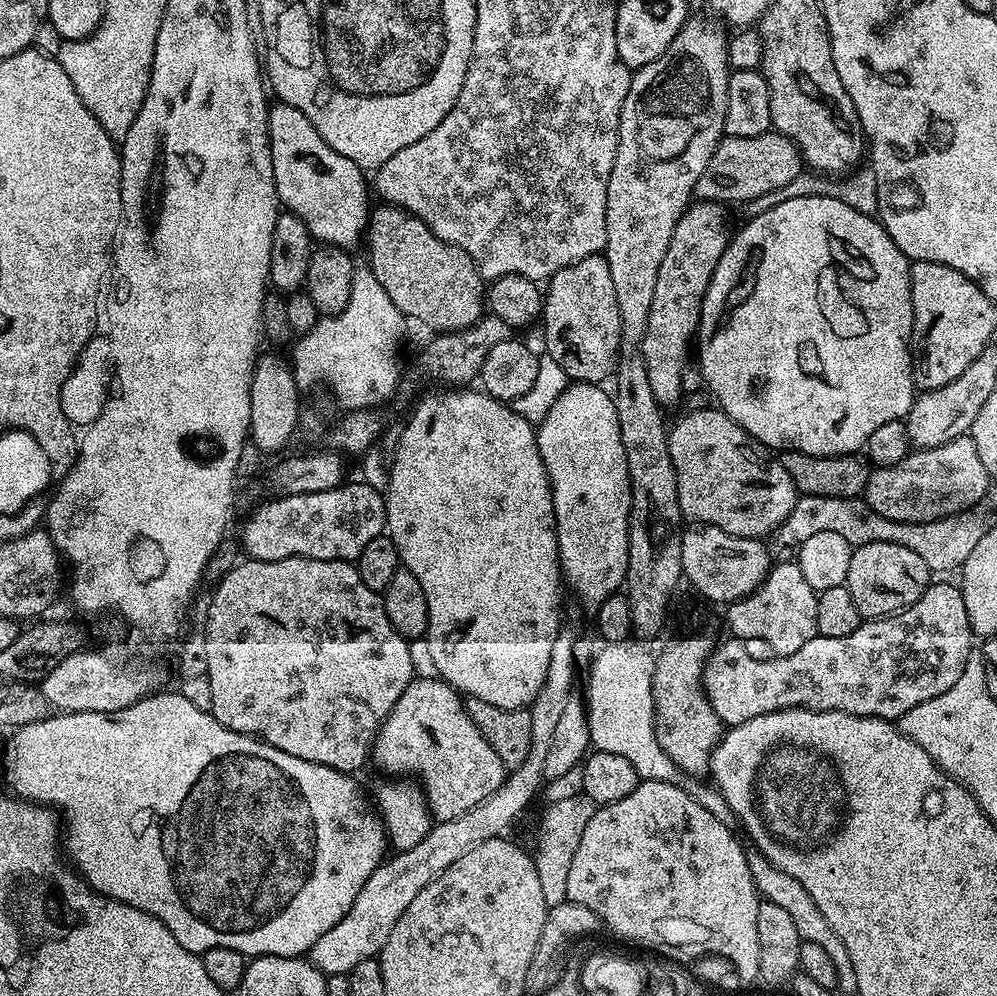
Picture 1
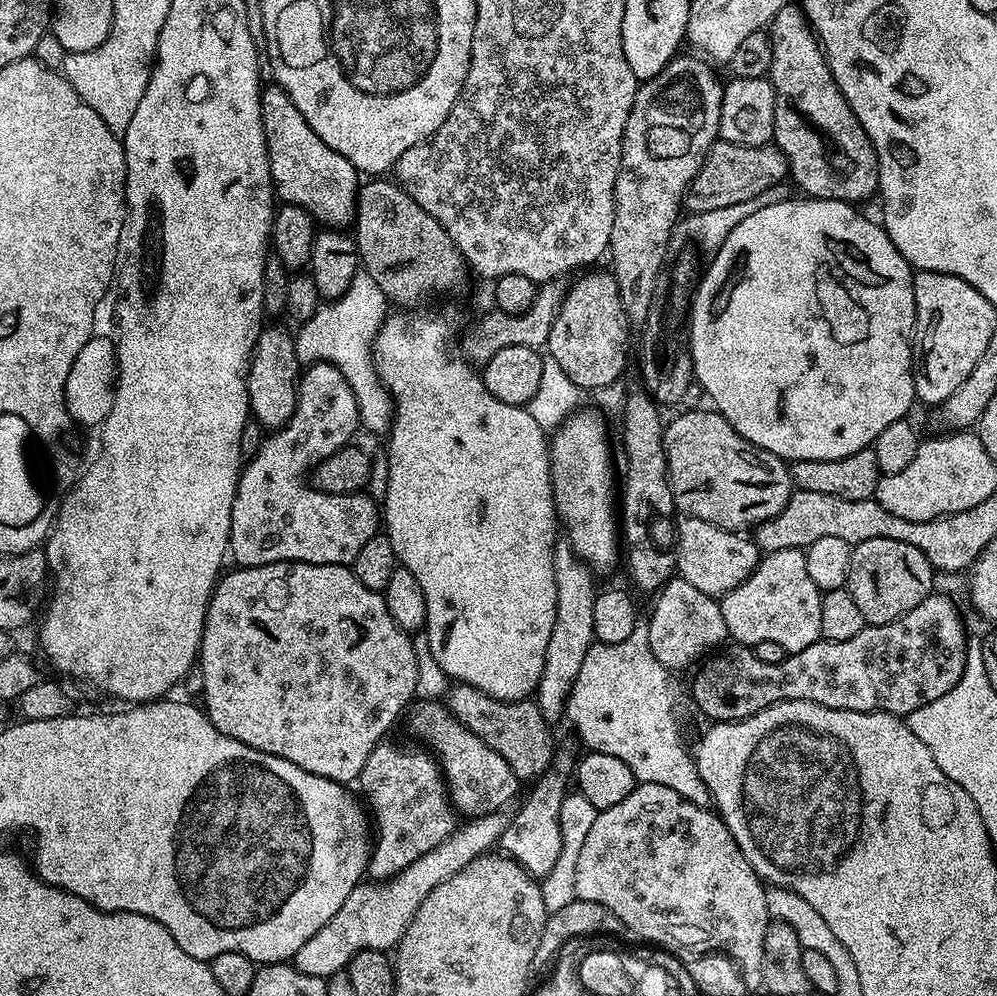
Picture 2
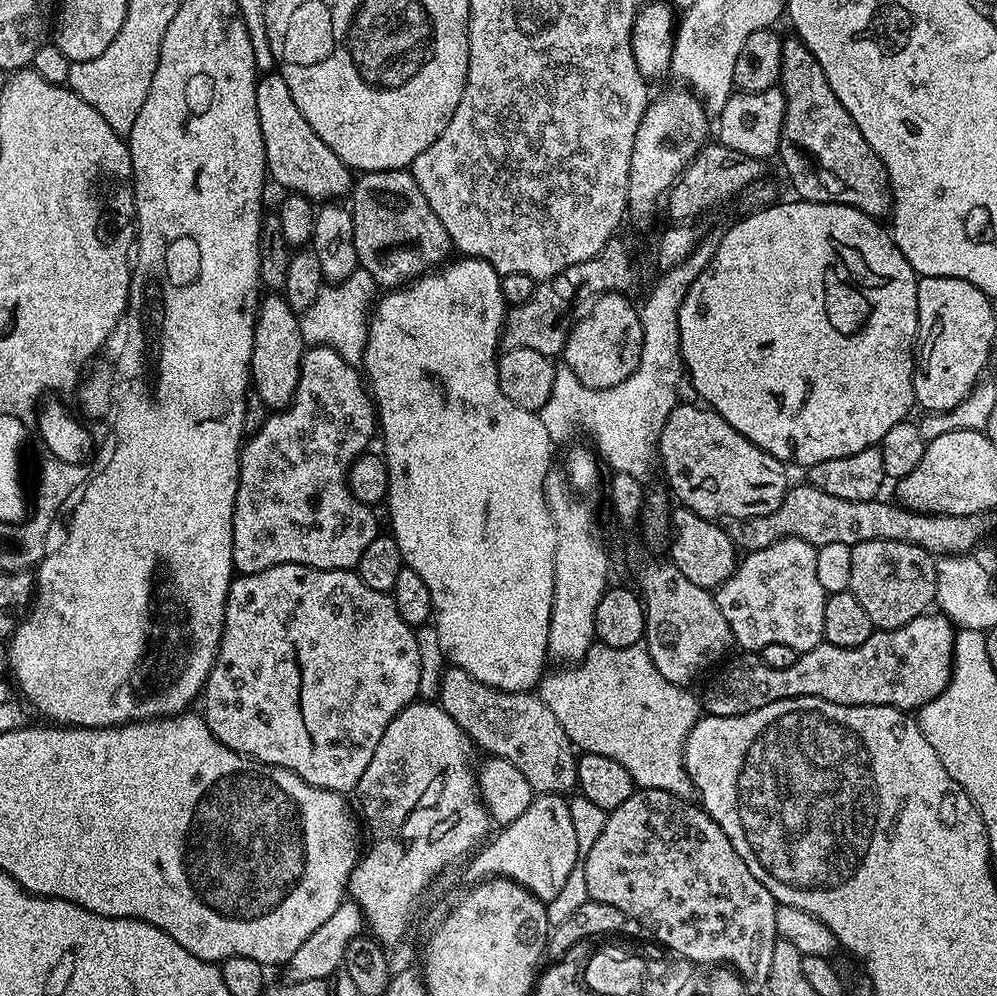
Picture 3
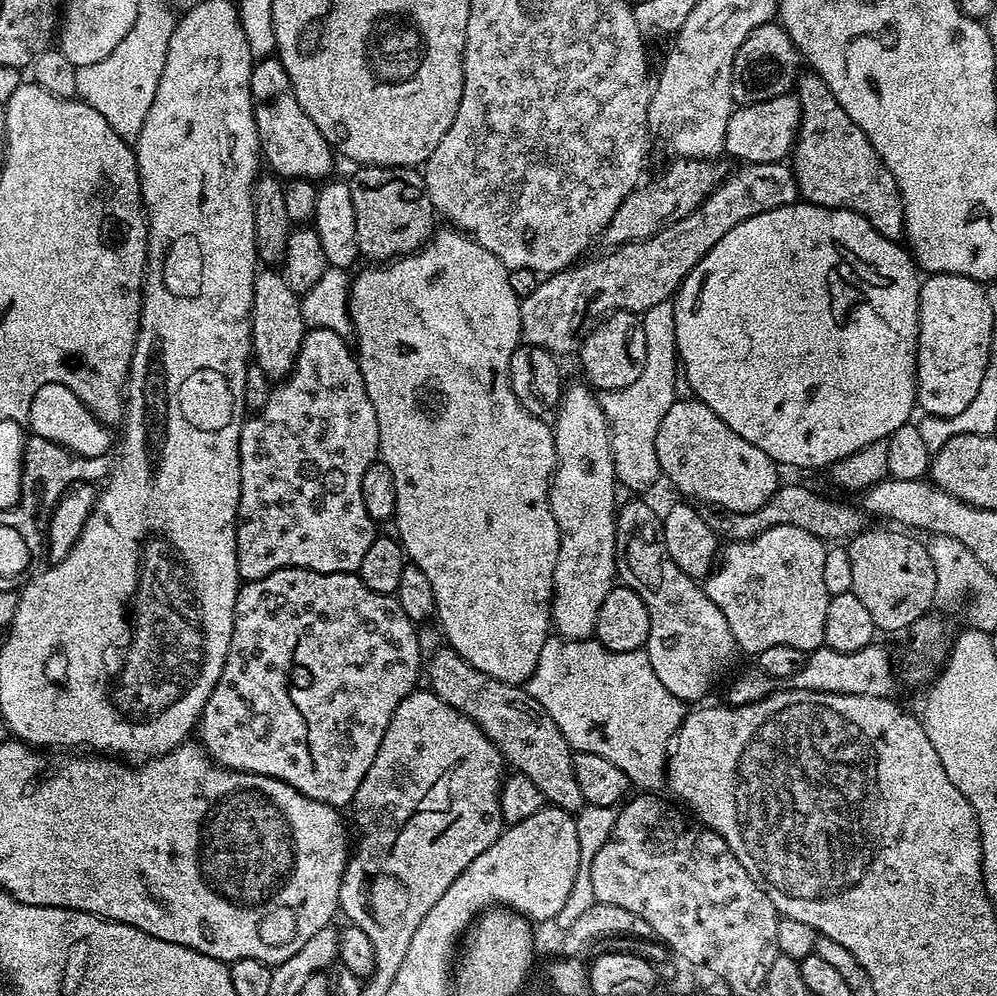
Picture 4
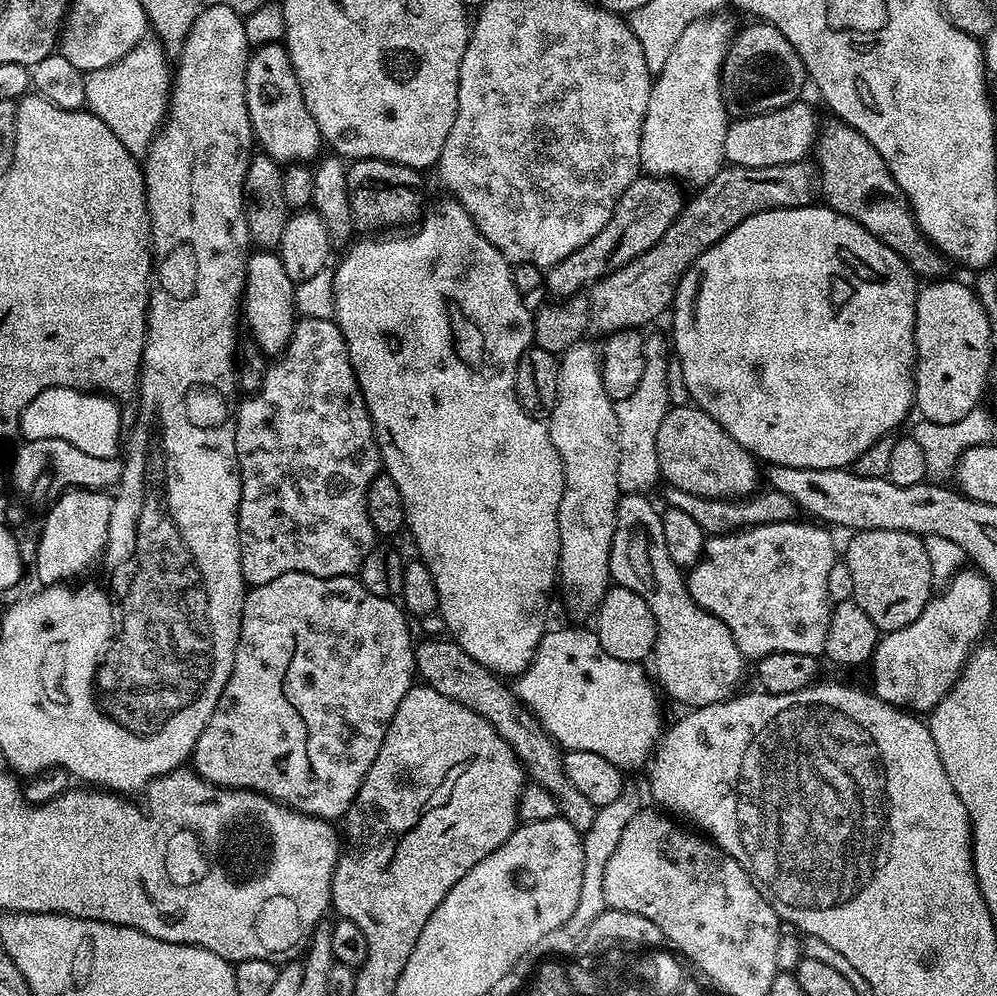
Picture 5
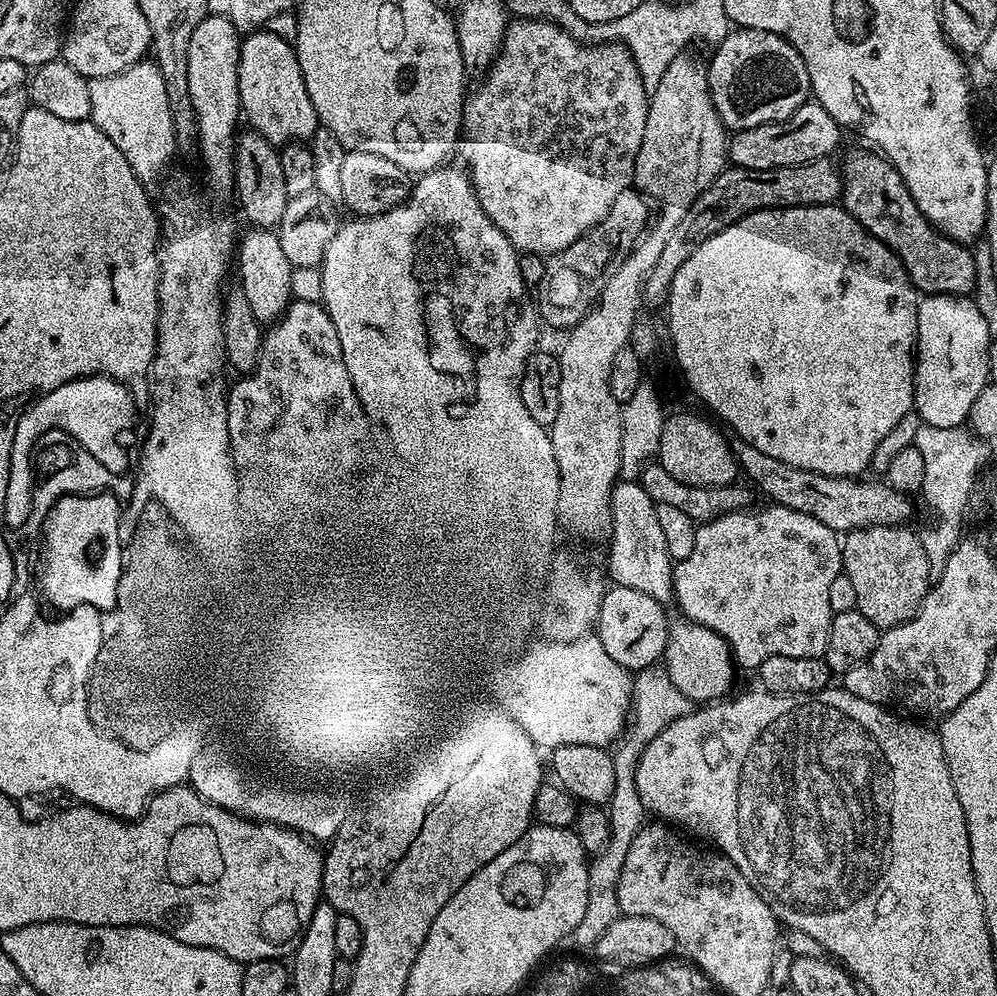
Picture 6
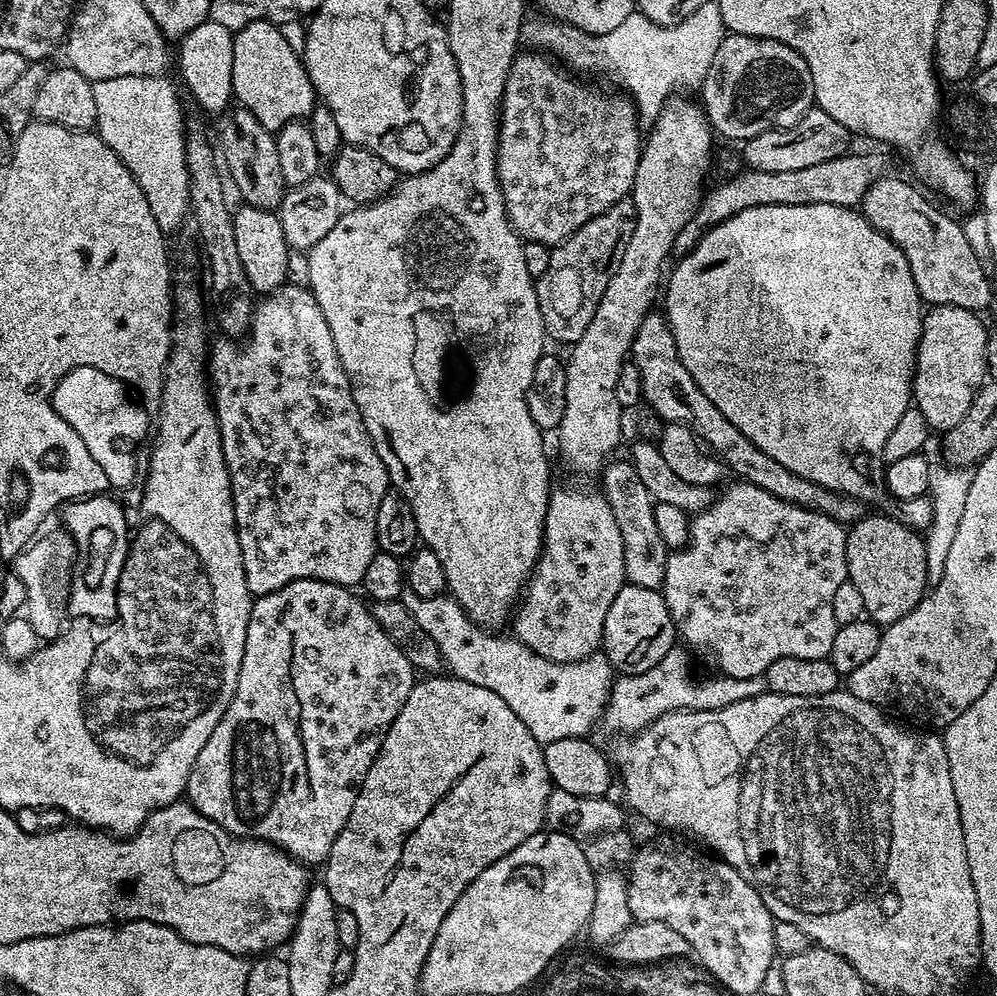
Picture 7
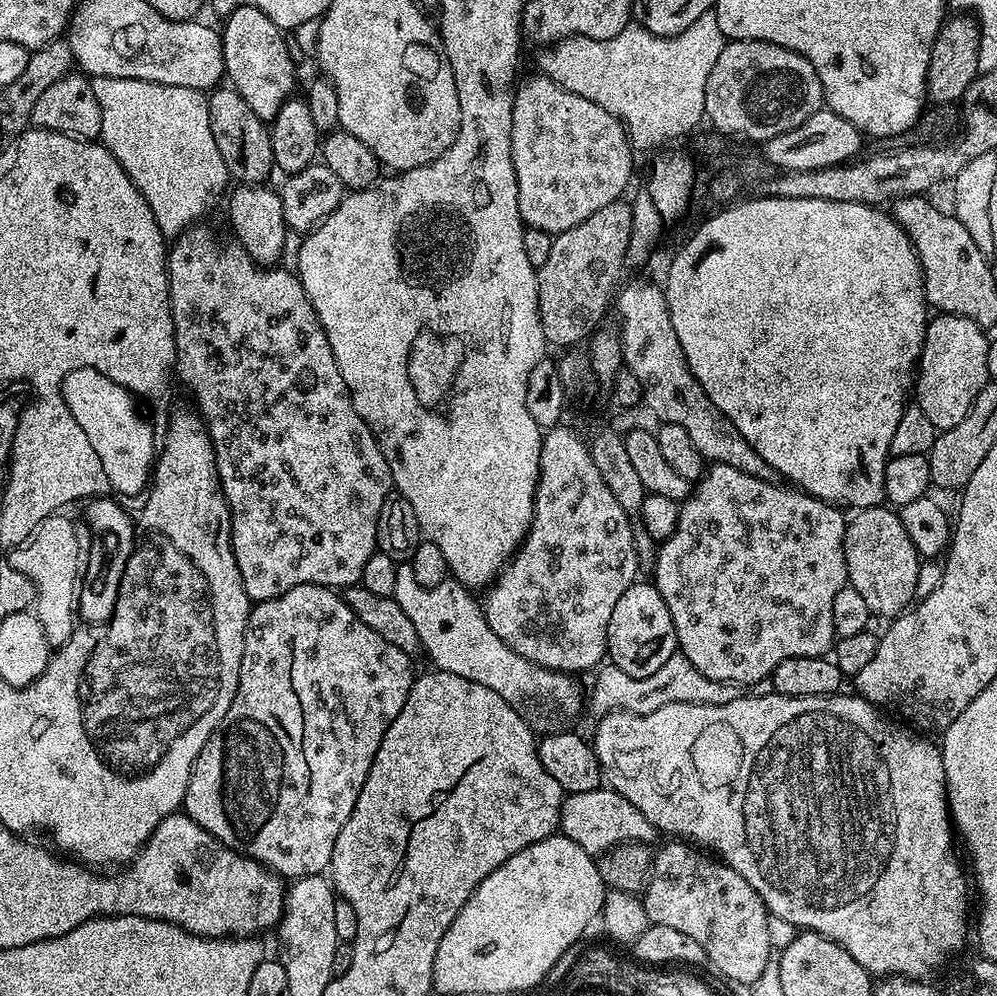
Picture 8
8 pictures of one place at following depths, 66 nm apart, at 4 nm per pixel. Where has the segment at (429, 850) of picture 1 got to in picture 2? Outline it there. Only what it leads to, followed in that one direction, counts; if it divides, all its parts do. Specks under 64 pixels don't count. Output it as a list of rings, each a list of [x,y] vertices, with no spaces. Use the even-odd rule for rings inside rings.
[[[564,542],[557,543],[556,546],[554,578],[556,579],[554,630],[550,630],[550,646],[546,646],[544,677],[534,693],[536,705],[550,722],[556,722],[559,716],[561,719],[565,715],[568,696],[578,678],[578,670],[582,670],[582,658],[586,658],[586,650],[594,642],[594,602],[598,591],[598,585],[592,581],[594,579],[592,569]],[[503,811],[491,812],[485,816],[474,816],[467,821],[468,825],[457,827],[446,842],[434,846],[418,862],[410,862],[410,866],[401,868],[394,876],[383,882],[361,882],[354,890],[350,890],[350,898],[342,902],[338,914],[313,934],[306,941],[302,950],[294,957],[295,971],[307,976],[329,977],[336,972],[345,971],[354,954],[362,950],[378,950],[388,952],[399,944],[406,926],[414,918],[418,906],[436,886],[442,886],[446,878],[458,874],[462,866],[468,866],[474,858],[491,853],[499,845],[502,834],[506,830],[509,817]]]

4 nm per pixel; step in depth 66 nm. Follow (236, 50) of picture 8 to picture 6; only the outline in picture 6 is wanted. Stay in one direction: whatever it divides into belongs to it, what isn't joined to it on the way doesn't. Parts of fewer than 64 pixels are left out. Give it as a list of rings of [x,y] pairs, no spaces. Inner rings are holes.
[[[252,30],[241,39],[238,58],[238,94],[247,127],[271,144],[283,146],[311,141],[318,121],[314,102],[306,94],[306,82],[298,66],[296,49],[276,32]]]

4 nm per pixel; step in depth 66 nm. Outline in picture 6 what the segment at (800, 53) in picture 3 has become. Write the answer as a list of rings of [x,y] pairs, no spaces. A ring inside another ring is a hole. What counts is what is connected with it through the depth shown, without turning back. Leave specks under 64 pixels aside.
[[[867,151],[852,152],[842,160],[843,208],[900,259],[917,293],[968,296],[975,286],[973,249],[937,232],[906,190],[902,174],[883,155]]]

